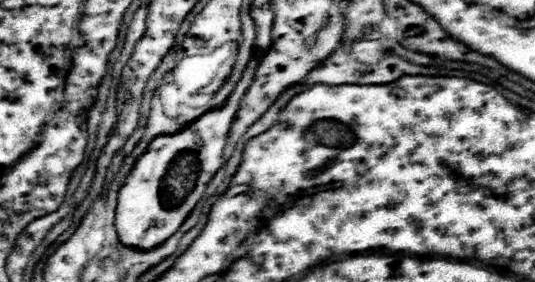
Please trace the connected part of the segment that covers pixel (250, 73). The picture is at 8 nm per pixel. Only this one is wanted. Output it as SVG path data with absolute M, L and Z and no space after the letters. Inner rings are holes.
M248 63L242 79L236 89L228 97L226 105L220 109L212 109L196 119L188 129L176 135L160 135L156 137L148 151L136 161L134 169L126 177L118 193L116 207L116 233L122 245L150 251L160 247L166 239L170 239L186 217L192 213L196 203L206 191L206 185L222 167L222 149L226 143L226 135L230 131L230 123L240 107L240 99L252 83L258 63Z

